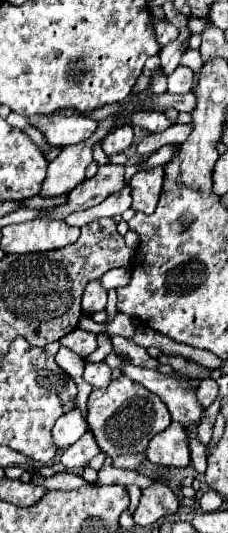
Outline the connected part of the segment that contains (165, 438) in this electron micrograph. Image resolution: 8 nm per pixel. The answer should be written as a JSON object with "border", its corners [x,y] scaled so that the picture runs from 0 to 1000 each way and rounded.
{"border":[[[759,792],[732,807],[697,811],[697,818],[680,818],[680,826],[662,826],[645,841],[645,859],[706,874],[768,874],[768,878],[829,874],[838,859],[803,795]]]}

